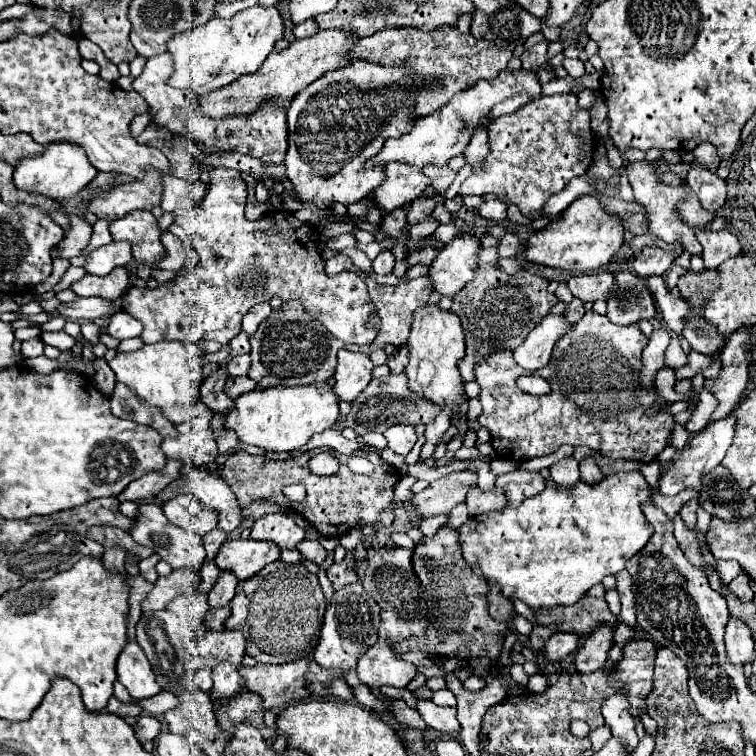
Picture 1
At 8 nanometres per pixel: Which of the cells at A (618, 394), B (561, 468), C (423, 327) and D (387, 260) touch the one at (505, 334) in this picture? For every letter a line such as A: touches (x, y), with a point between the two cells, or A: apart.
A: touches (477, 363)
B: apart
C: touches (465, 343)
D: apart

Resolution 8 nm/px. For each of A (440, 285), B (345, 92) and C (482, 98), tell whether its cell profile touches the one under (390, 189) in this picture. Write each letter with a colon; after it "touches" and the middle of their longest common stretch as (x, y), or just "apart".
A: apart
B: touches (381, 183)
C: touches (404, 162)

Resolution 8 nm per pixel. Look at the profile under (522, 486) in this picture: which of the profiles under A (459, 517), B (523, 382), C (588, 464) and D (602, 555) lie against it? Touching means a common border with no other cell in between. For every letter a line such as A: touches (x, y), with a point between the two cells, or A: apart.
A: apart
B: apart
C: apart
D: touches (526, 498)

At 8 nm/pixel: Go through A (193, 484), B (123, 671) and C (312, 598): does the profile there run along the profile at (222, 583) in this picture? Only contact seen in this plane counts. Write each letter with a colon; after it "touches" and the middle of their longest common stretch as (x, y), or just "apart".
A: apart
B: apart
C: touches (235, 593)

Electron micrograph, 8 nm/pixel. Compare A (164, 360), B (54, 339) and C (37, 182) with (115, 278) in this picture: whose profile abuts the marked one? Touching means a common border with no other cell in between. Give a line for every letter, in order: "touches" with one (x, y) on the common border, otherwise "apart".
A: apart
B: apart
C: apart

